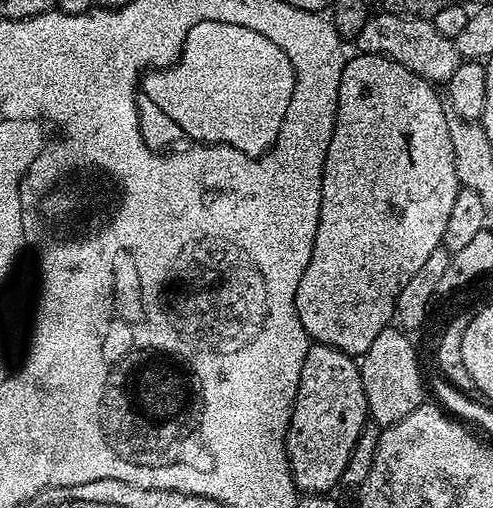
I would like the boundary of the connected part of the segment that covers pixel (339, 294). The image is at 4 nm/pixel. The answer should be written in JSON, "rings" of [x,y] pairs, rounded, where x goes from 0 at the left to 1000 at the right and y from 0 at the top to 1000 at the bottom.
{"rings":[[[724,104],[722,114],[708,112],[698,126],[694,157],[686,173],[686,205],[682,207],[682,242],[669,268],[669,291],[657,301],[657,337],[653,339],[653,398],[645,425],[643,457],[637,465],[637,488],[629,504],[629,520],[621,520],[621,535],[613,535],[613,551],[604,551],[600,577],[600,612],[604,630],[613,630],[613,646],[625,656],[635,675],[653,681],[675,681],[716,701],[736,701],[759,677],[767,654],[775,654],[797,632],[803,616],[803,593],[811,571],[856,528],[870,508],[872,496],[895,490],[897,457],[905,457],[905,439],[913,435],[913,417],[921,411],[921,386],[937,370],[929,354],[929,339],[921,339],[921,289],[913,283],[911,219],[903,203],[884,187],[886,171],[866,161],[856,150],[815,134],[789,114],[771,106]]]}

